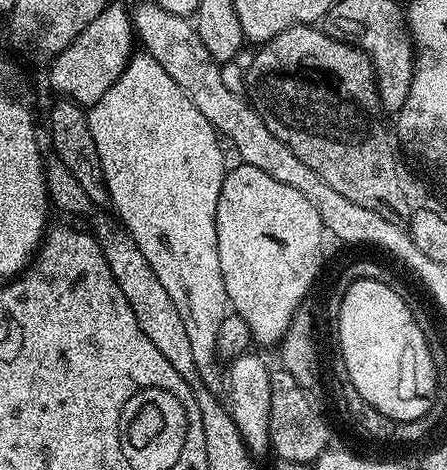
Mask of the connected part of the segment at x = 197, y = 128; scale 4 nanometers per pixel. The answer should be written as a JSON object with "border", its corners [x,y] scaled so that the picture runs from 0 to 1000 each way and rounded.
{"border":[[[324,113],[302,115],[242,198],[199,230],[197,266],[215,298],[215,326],[224,326],[224,351],[246,413],[244,438],[255,440],[262,472],[282,485],[295,513],[304,513],[313,538],[322,538],[331,564],[349,579],[358,606],[367,606],[376,632],[385,632],[403,674],[412,674],[445,802],[461,823],[488,828],[494,815],[499,821],[501,789],[488,783],[485,717],[510,668],[483,513],[483,436],[492,428],[492,394],[501,394],[510,362],[492,289],[465,249],[421,215],[403,181],[394,181],[394,172],[358,147],[353,132]]]}

